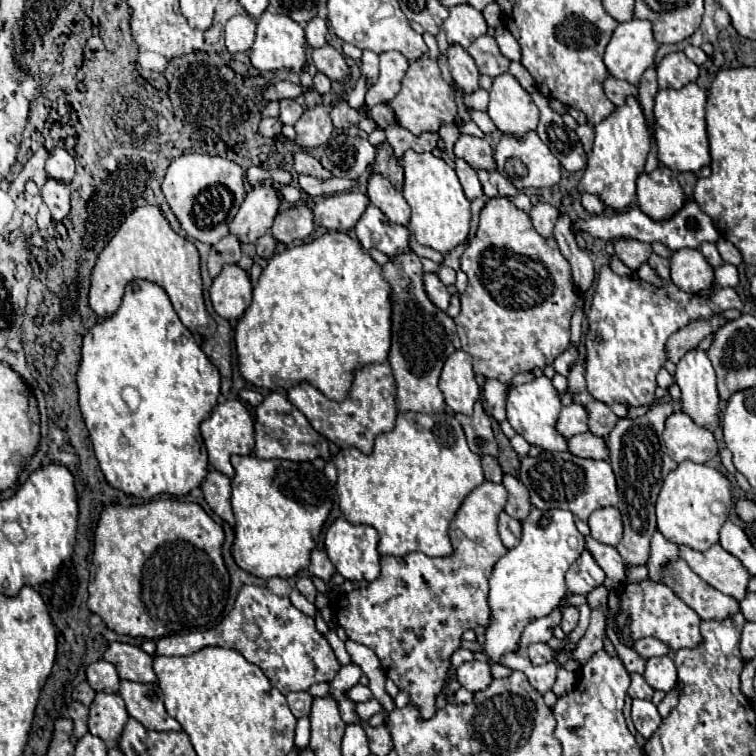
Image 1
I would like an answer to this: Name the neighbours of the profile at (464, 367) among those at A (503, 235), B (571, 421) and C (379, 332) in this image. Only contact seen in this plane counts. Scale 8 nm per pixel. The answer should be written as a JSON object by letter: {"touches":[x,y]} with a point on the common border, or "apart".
{"A":{"touches":[471,361]},"B":"apart","C":"apart"}

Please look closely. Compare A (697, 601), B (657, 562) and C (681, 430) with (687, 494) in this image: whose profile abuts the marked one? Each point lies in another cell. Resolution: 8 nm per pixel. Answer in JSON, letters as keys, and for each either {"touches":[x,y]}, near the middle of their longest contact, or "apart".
{"A":{"touches":[685,561]},"B":{"touches":[670,540]},"C":{"touches":[694,462]}}

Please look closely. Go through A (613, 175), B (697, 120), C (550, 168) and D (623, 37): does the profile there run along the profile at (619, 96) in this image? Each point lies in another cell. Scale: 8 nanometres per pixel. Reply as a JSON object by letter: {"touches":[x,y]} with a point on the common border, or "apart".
{"A":{"touches":[624,99]},"B":"apart","C":"apart","D":{"touches":[623,79]}}

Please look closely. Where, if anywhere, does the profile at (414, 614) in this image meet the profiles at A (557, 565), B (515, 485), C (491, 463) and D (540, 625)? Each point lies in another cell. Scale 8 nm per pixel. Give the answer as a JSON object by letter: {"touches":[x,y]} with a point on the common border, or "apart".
{"A":{"touches":[488,588]},"B":{"touches":[507,495]},"C":{"touches":[493,482]},"D":"apart"}

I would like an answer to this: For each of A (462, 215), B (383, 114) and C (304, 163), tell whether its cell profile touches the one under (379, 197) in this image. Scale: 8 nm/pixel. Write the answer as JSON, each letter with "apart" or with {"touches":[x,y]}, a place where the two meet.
{"A":{"touches":[408,206]},"B":"apart","C":"apart"}

